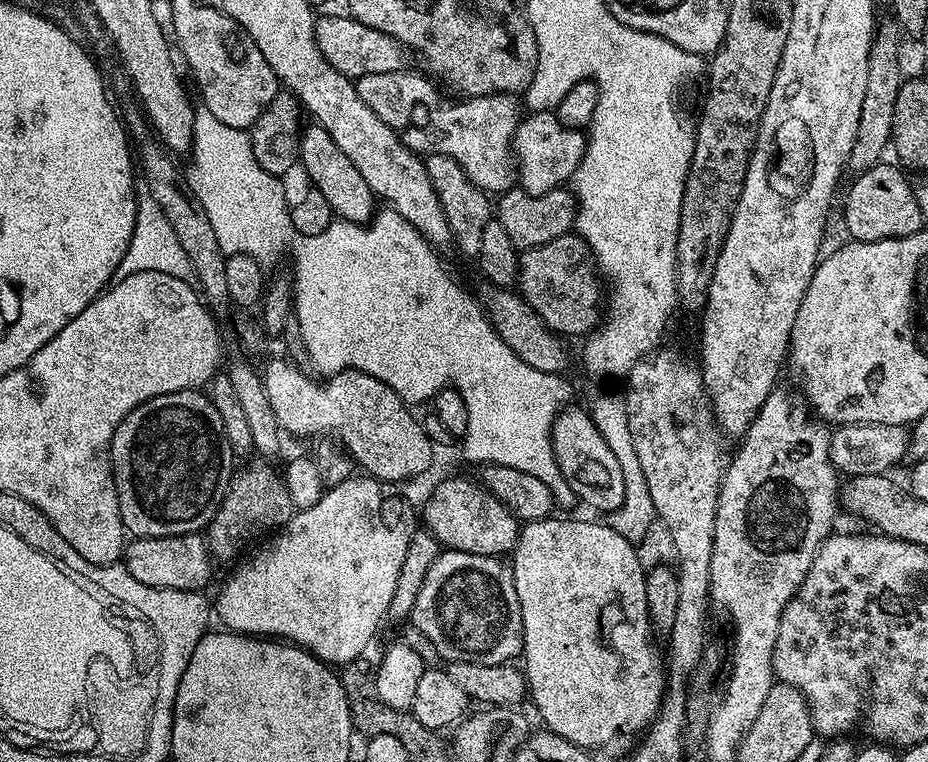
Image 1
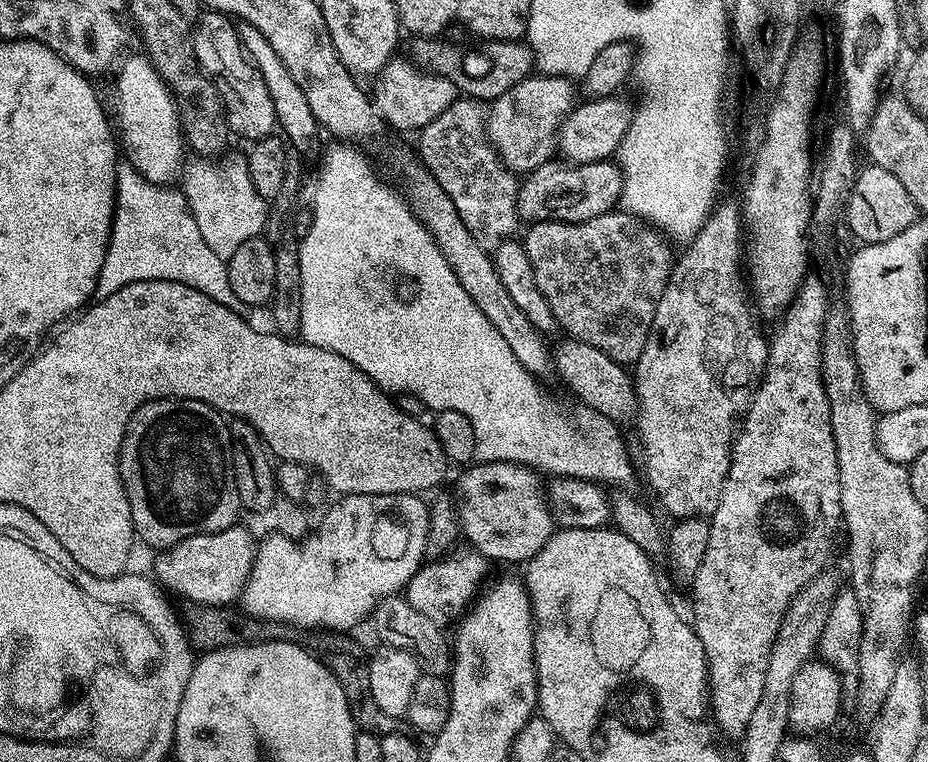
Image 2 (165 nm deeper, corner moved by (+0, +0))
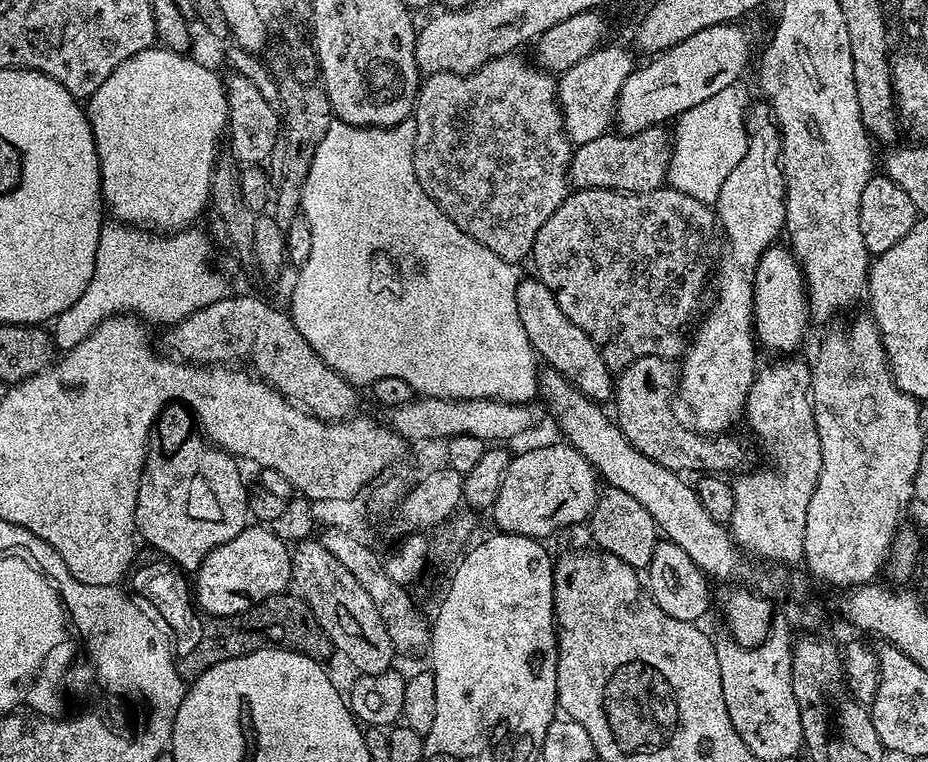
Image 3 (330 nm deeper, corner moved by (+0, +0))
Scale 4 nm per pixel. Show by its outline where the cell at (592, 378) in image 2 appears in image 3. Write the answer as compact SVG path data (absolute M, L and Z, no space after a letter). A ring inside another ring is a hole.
M647 356L638 358L634 363L619 369L614 380L614 419L619 424L622 434L632 443L632 448L646 458L666 466L672 472L689 474L729 474L735 473L740 463L744 460L744 448L732 437L732 434L717 434L713 437L701 436L700 433L682 426L672 409L672 398L678 383L678 364L675 359L663 356Z

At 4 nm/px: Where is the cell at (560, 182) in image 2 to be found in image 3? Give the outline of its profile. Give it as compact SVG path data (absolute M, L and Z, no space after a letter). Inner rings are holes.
M663 127L647 128L629 136L605 134L579 145L568 164L569 181L577 189L605 188L615 192L649 192L661 187L668 175L672 142Z

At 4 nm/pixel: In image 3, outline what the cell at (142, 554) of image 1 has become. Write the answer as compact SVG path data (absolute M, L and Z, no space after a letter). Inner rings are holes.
M249 526L230 538L230 542L210 550L199 568L195 569L194 576L195 603L199 607L201 604L208 616L238 616L255 604L262 604L266 598L277 596L292 584L292 553L286 541L275 536L271 527Z

